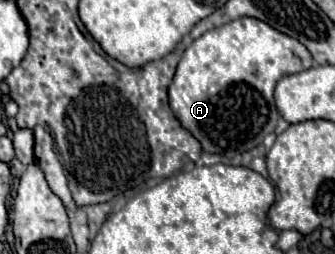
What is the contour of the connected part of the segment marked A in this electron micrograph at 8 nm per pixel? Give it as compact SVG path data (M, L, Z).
M241 17L223 27L203 33L185 49L177 65L175 77L169 85L169 105L183 129L187 129L201 143L203 153L215 153L233 159L235 155L241 155L261 145L263 139L275 131L279 121L279 111L273 99L277 81L285 75L301 73L311 65L311 53L297 39L275 31L259 19Z

